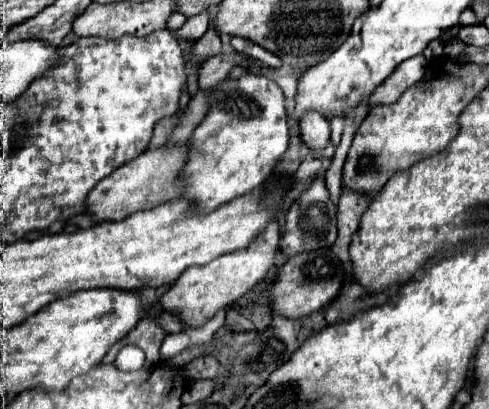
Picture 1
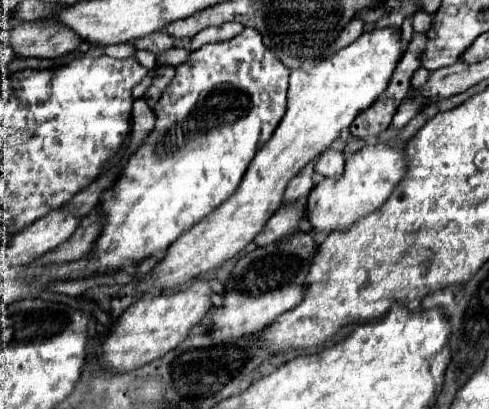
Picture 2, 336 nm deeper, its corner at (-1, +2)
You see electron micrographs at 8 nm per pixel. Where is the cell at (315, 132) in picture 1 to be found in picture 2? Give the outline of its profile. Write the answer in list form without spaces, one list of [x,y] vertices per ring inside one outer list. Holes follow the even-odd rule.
[[[329,148],[329,150],[325,150],[325,152],[317,158],[315,172],[317,172],[319,176],[325,176],[325,178],[341,178],[343,166],[345,166],[343,152]]]

